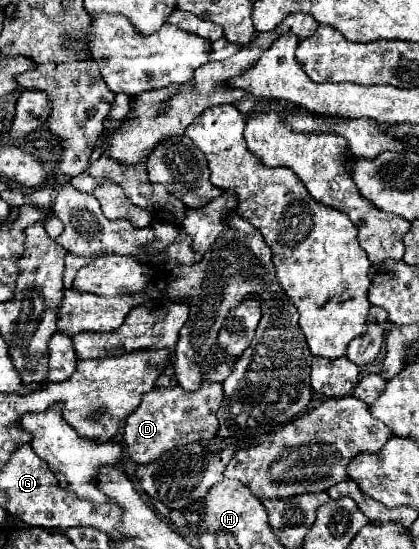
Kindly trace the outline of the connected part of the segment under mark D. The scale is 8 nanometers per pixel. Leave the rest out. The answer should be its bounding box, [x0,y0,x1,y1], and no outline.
[124,383,224,465]

